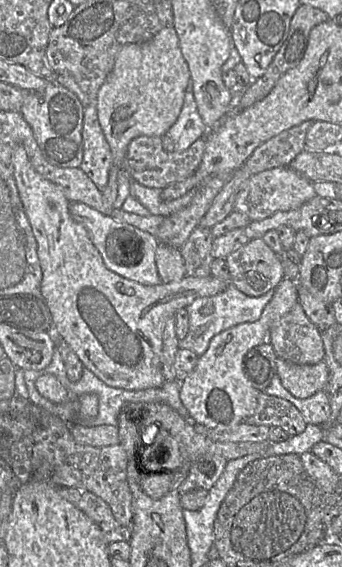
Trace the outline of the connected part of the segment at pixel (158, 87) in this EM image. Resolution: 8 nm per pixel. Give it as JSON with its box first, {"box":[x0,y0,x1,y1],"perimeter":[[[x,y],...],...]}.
{"box":[95,27,189,209],"perimeter":[[[173,27],[162,29],[146,42],[125,44],[118,51],[114,67],[95,100],[98,119],[112,155],[108,182],[102,192],[106,208],[114,209],[118,176],[129,143],[139,136],[163,137],[166,134],[181,112],[189,78],[189,68]]]}

